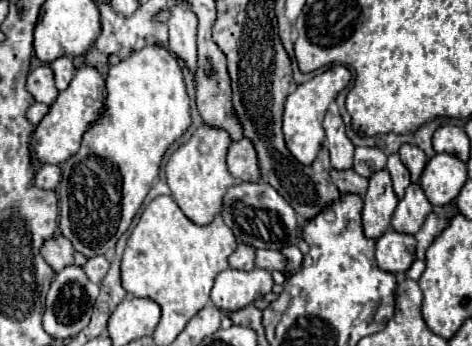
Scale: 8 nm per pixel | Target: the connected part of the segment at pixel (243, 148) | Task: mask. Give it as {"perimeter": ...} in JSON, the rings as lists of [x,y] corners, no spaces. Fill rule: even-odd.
{"perimeter":[[[241,139],[231,143],[227,153],[229,173],[239,181],[259,181],[259,163],[255,147],[249,139]]]}

